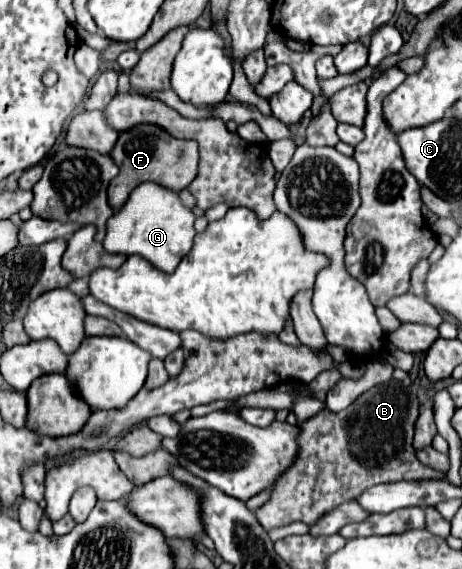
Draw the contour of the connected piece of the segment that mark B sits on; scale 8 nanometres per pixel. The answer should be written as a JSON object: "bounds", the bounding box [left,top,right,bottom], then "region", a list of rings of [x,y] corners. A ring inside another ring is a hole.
{"bounds":[254,380,446,530],"region":[[[390,380],[386,384],[378,384],[366,390],[358,400],[354,400],[350,408],[338,414],[324,408],[316,416],[308,418],[306,422],[300,424],[300,434],[296,438],[298,452],[292,466],[276,480],[270,500],[254,512],[258,522],[264,526],[264,530],[286,526],[290,522],[304,522],[310,526],[320,518],[320,514],[330,512],[330,508],[336,508],[342,502],[354,500],[372,484],[398,482],[398,480],[444,480],[446,474],[424,466],[422,462],[418,462],[414,454],[412,438],[414,438],[416,418],[418,418],[416,394],[410,392],[410,388],[402,386],[402,382],[398,380]],[[354,412],[360,412],[362,418],[354,418]]]}

